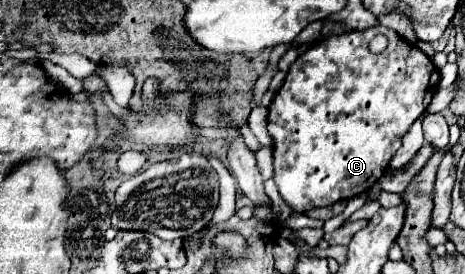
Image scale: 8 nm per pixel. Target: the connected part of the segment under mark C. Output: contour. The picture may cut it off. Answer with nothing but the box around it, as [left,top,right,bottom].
[268,25,440,213]

